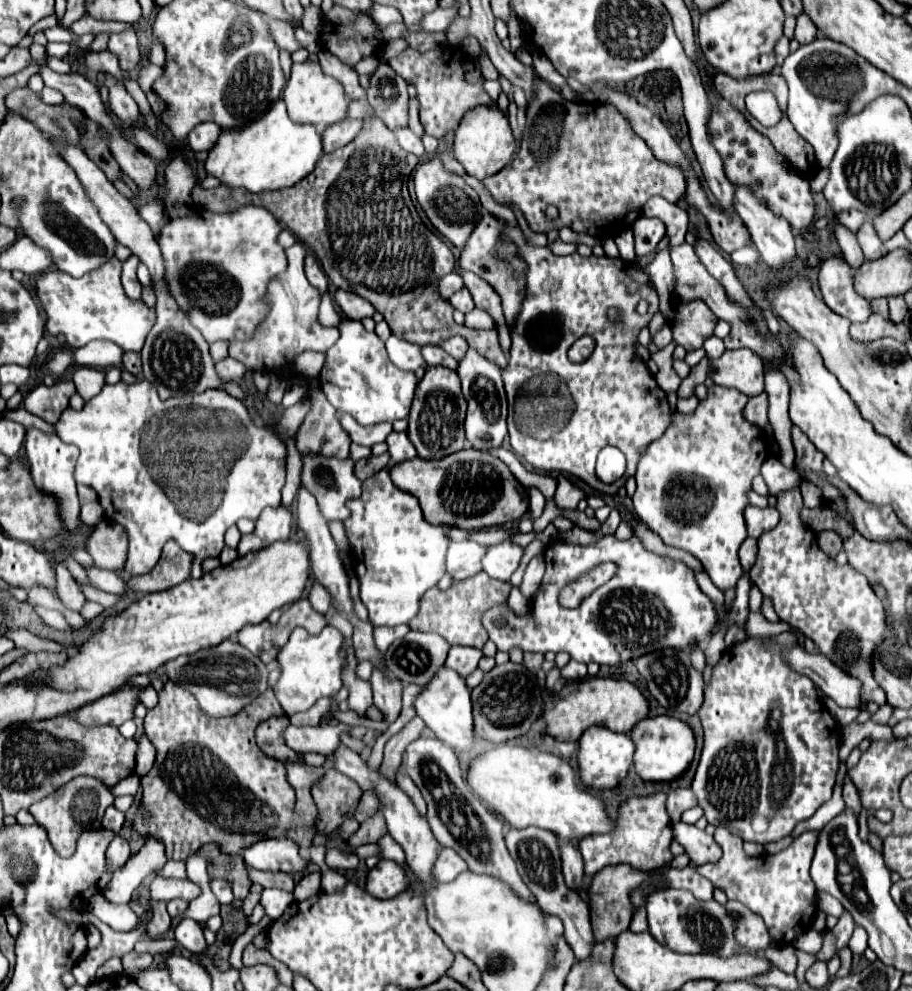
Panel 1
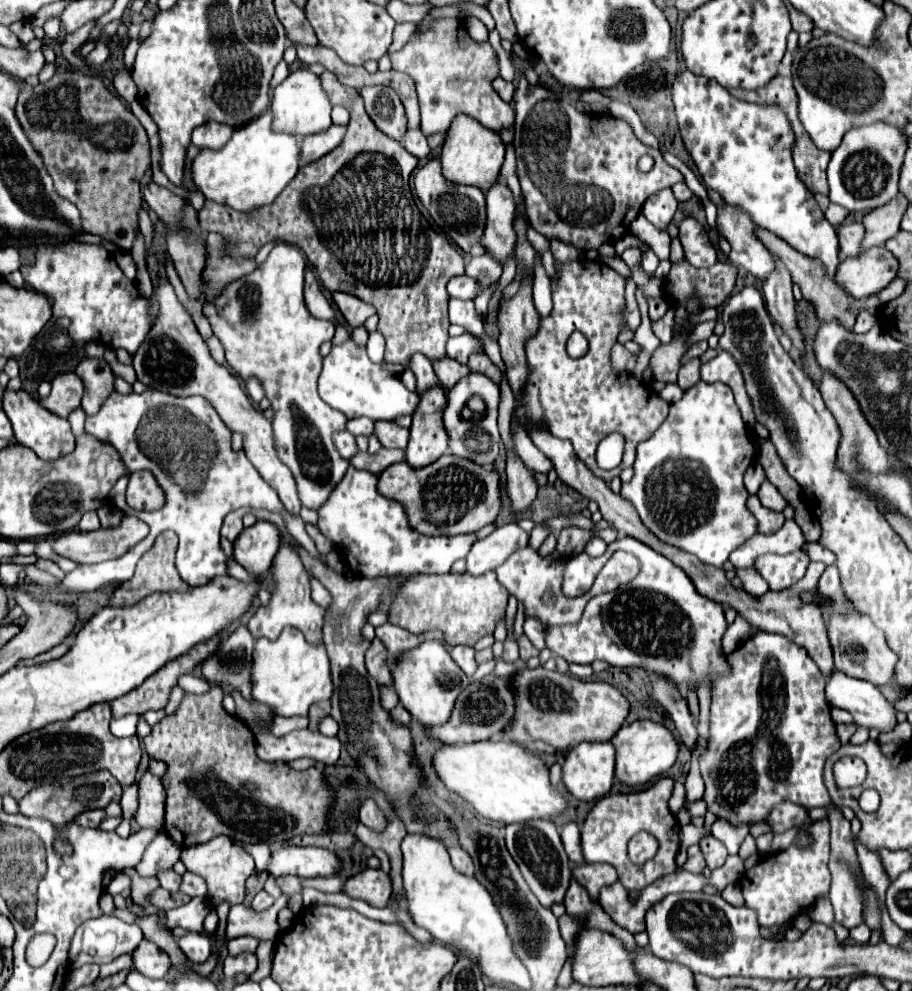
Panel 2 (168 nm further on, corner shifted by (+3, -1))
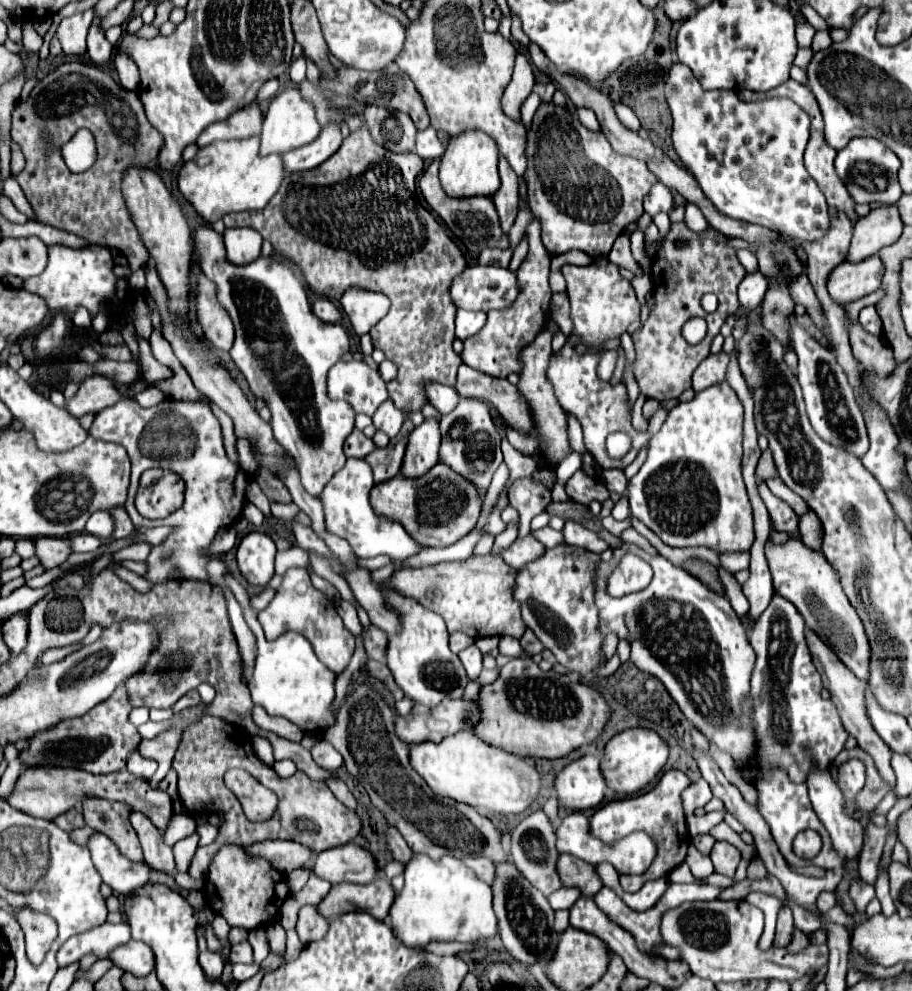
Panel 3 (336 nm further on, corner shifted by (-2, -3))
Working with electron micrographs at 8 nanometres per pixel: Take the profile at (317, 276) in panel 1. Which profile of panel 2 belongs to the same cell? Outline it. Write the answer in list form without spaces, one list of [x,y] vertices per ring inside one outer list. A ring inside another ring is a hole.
[[[312,268],[306,270],[306,284],[304,284],[304,300],[306,300],[306,308],[314,318],[322,318],[322,320],[332,320],[334,318],[334,310],[330,306],[330,302],[326,300],[318,278],[314,274]]]

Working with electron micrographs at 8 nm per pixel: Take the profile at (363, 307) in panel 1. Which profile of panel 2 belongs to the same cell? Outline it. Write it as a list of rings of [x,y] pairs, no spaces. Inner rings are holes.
[[[336,292],[336,294],[332,294],[332,298],[334,298],[336,306],[340,308],[342,316],[346,318],[348,326],[352,326],[352,328],[362,326],[372,314],[376,314],[376,308],[372,304],[366,304],[366,302],[362,302],[360,298],[356,298],[352,294]]]

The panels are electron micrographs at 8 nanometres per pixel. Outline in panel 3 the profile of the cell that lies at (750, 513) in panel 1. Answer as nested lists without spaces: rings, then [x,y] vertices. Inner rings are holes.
[[[759,482],[759,494],[769,510],[773,528],[779,532],[795,532],[799,524],[799,516],[793,510],[789,510],[789,506],[783,500],[773,496],[773,492],[767,488],[765,482]]]

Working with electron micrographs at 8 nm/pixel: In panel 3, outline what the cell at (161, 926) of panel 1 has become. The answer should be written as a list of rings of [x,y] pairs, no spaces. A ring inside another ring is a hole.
[[[87,798],[83,800],[83,816],[87,826],[103,832],[109,836],[119,852],[133,860],[133,862],[145,862],[141,842],[137,838],[137,832],[129,824],[129,806],[121,806],[121,802],[101,800],[101,798]]]

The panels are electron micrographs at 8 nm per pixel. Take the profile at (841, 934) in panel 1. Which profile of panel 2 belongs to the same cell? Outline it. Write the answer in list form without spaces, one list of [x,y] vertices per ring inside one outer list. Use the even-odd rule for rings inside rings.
[[[832,802],[824,806],[826,808],[826,820],[830,822],[830,862],[828,868],[832,872],[832,888],[830,888],[830,900],[834,906],[834,914],[836,920],[840,924],[844,924],[846,928],[854,928],[858,924],[862,924],[862,912],[864,912],[864,892],[860,878],[856,878],[856,874],[860,874],[860,864],[858,864],[858,856],[856,856],[856,840],[850,832],[850,822],[842,816],[840,808],[834,806]]]

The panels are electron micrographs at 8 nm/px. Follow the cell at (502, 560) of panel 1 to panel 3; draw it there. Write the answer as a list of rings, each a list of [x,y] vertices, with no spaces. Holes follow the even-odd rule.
[[[559,544],[551,550],[545,550],[543,556],[539,556],[535,562],[529,562],[517,570],[513,588],[513,598],[521,604],[525,626],[535,632],[535,636],[547,650],[553,652],[561,666],[577,674],[591,672],[601,664],[599,648],[603,638],[597,632],[599,620],[597,606],[593,602],[593,568],[597,562],[599,554],[579,546]]]

